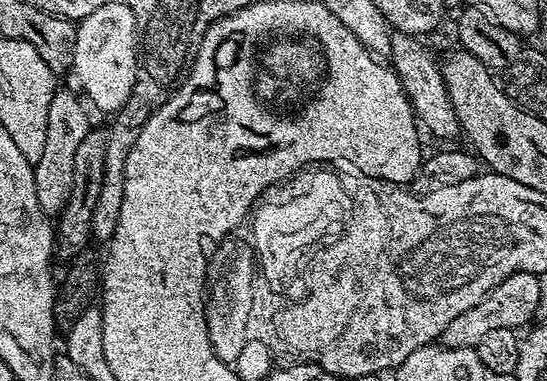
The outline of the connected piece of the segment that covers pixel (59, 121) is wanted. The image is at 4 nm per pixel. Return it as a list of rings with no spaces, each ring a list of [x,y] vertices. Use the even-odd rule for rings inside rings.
[[[62,88],[55,92],[48,109],[48,135],[44,139],[44,155],[40,155],[40,159],[33,162],[38,202],[42,212],[47,215],[62,212],[62,206],[66,204],[66,198],[74,188],[76,151],[80,151],[80,143],[84,143],[84,139],[92,132],[90,117],[86,114],[87,106],[78,102],[79,94],[75,93],[69,93]]]

